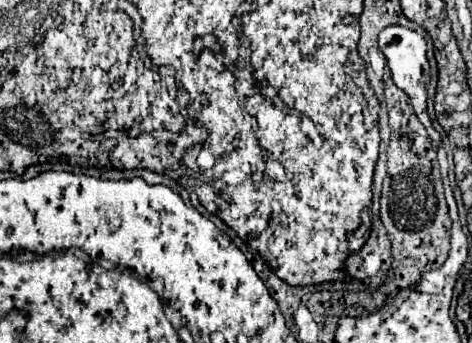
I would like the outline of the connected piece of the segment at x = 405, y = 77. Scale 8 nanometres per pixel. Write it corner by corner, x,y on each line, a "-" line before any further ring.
387,26
381,30
379,34
379,48
383,50
385,58
387,58
387,64
389,64
389,70
391,70
391,78
395,82
397,88
401,88
409,98
411,98
411,104
413,104
413,110
417,114
417,118
421,120
421,124
427,128
427,134
433,142
433,146
437,148
437,158
439,158
439,166
441,166
441,176
443,176
443,182
447,186
447,192
449,192
449,182
447,182
447,154
445,150
441,148
441,136
439,132
433,128
431,120
429,120
429,114
427,114
427,84
429,84
429,62
427,62
427,42
421,34
405,28
405,26

